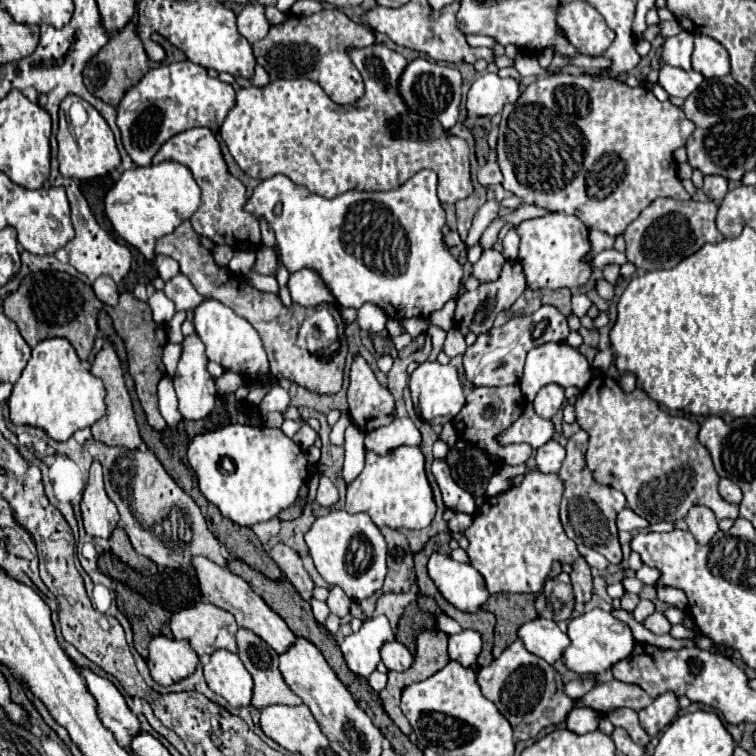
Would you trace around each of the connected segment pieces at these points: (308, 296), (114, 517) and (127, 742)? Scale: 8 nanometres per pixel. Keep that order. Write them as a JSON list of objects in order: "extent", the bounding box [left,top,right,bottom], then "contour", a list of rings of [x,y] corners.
[{"extent":[288,267,356,323],"contour":[[[304,267],[304,269],[296,271],[296,273],[290,273],[288,291],[292,295],[292,301],[298,303],[298,305],[318,307],[322,303],[330,303],[340,311],[344,323],[352,323],[356,319],[356,309],[342,307],[336,301],[336,297],[332,295],[332,291],[328,289],[328,285],[322,281],[322,277],[314,269]]]},{"extent":[80,461,120,539],"contour":[[[98,461],[90,467],[90,477],[84,489],[84,497],[80,501],[80,513],[84,521],[84,529],[92,537],[108,539],[114,531],[120,515],[116,505],[108,499],[102,481],[102,467]]]},{"extent":[80,669,140,753],"contour":[[[82,669],[80,673],[86,679],[88,691],[98,701],[98,713],[102,723],[114,733],[118,745],[132,753],[132,739],[140,735],[140,721],[128,709],[124,695],[116,689],[116,685],[110,679],[98,677],[86,669]]]}]

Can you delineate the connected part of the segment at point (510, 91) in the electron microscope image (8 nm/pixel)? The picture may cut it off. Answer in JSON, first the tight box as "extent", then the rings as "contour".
{"extent":[466,73,520,117],"contour":[[[484,73],[480,75],[466,99],[468,113],[480,115],[480,117],[492,117],[502,111],[506,103],[516,103],[520,97],[520,83],[512,77],[498,77],[496,73]]]}

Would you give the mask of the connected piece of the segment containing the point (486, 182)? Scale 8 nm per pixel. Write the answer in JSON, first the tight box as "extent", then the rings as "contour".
{"extent":[478,155,502,187],"contour":[[[490,155],[486,165],[478,171],[478,183],[484,185],[484,187],[502,183],[502,173],[500,173],[500,167],[498,167],[498,161],[496,161],[494,155]]]}

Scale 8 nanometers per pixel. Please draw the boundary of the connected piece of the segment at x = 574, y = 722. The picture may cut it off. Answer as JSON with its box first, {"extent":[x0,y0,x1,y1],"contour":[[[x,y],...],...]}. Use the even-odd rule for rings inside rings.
{"extent":[566,707,600,733],"contour":[[[574,707],[566,719],[566,727],[572,729],[574,733],[588,733],[598,727],[600,723],[600,713],[592,707]]]}

